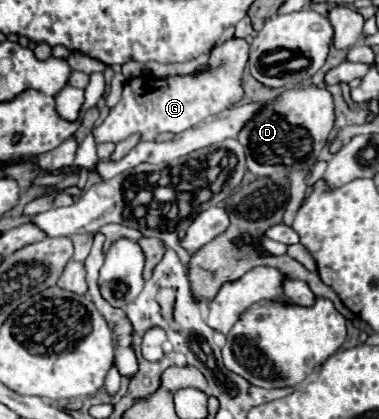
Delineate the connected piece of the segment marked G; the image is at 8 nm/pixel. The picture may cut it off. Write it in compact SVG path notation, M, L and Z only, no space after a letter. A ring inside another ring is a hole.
M230 38L226 44L216 46L210 54L208 72L202 72L198 76L170 76L162 78L164 88L162 90L150 90L144 96L136 96L130 88L130 84L124 86L122 100L110 110L108 118L92 130L96 142L120 142L128 138L130 134L142 134L142 140L154 140L160 132L172 132L180 134L198 122L202 122L206 116L222 112L226 108L232 108L242 100L242 70L248 62L248 44L240 38Z

